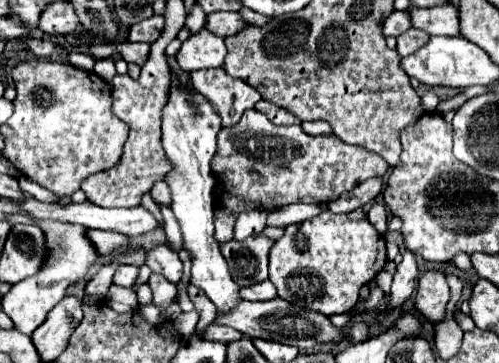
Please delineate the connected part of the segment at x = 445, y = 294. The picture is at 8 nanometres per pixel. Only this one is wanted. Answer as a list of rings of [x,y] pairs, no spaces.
[[[429,269],[419,277],[417,295],[415,295],[415,309],[417,313],[429,321],[441,321],[445,315],[445,305],[449,301],[449,285],[441,271]]]

